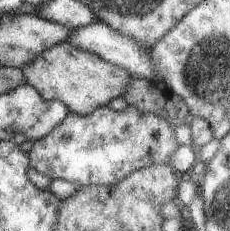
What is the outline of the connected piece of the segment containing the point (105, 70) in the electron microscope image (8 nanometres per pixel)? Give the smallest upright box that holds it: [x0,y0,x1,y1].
[20,43,131,115]

